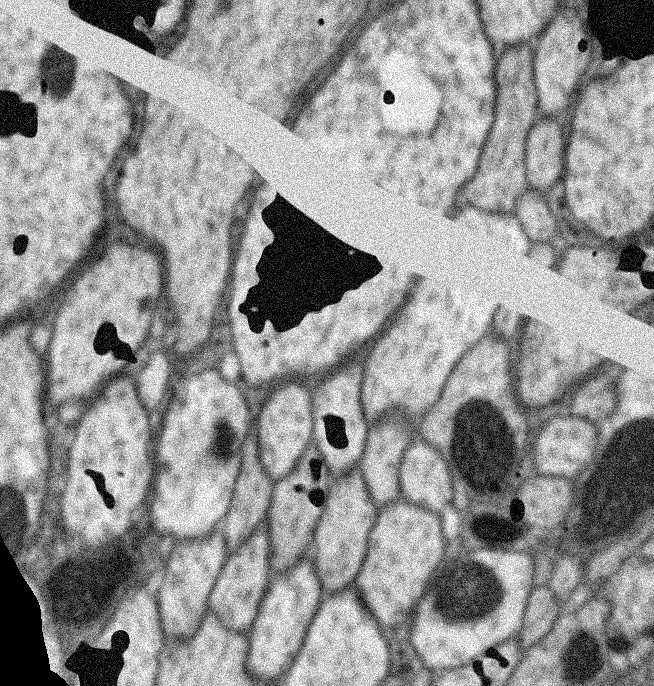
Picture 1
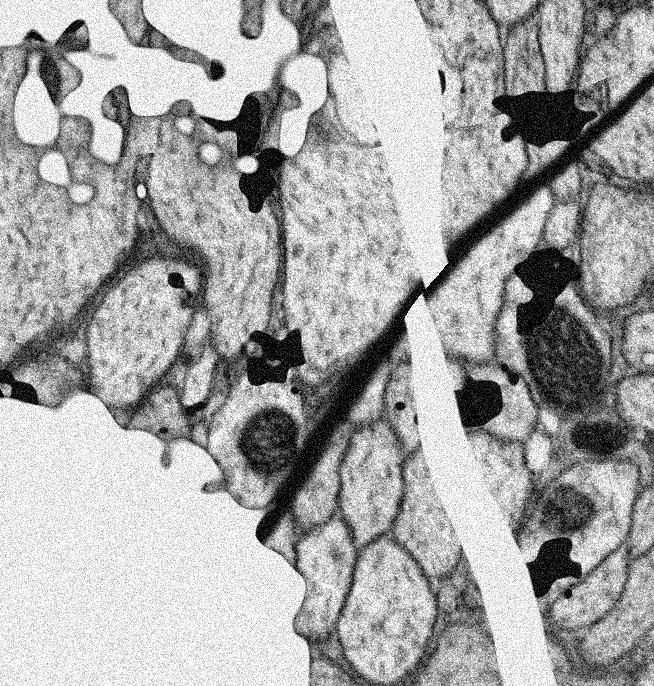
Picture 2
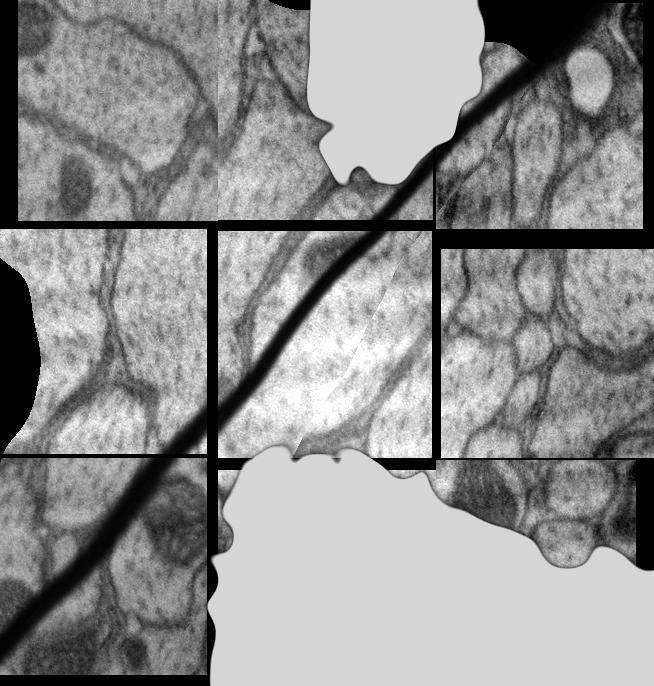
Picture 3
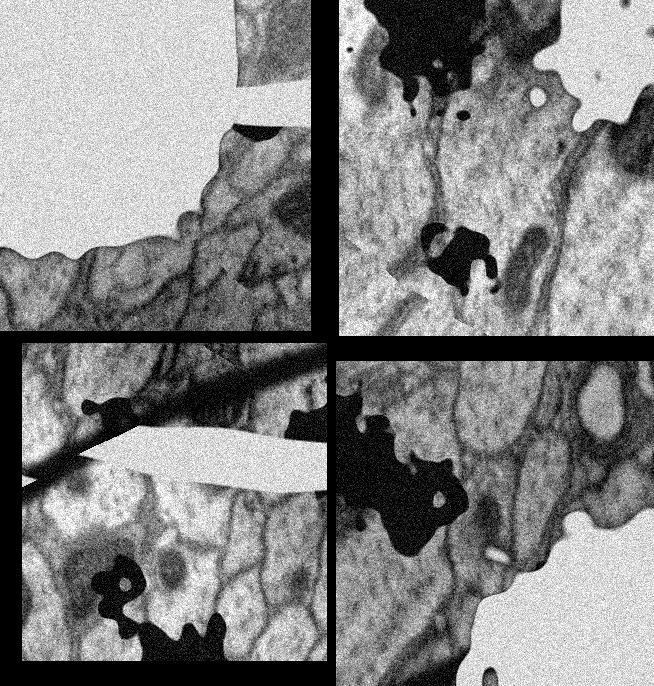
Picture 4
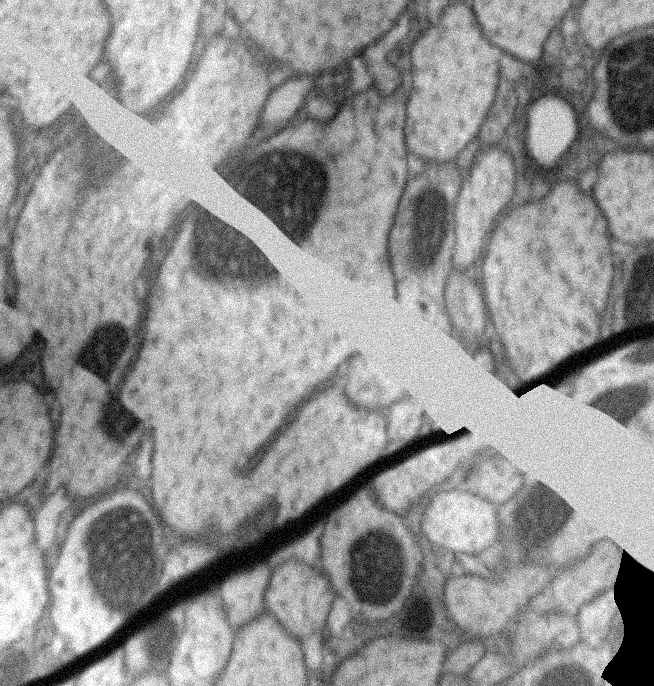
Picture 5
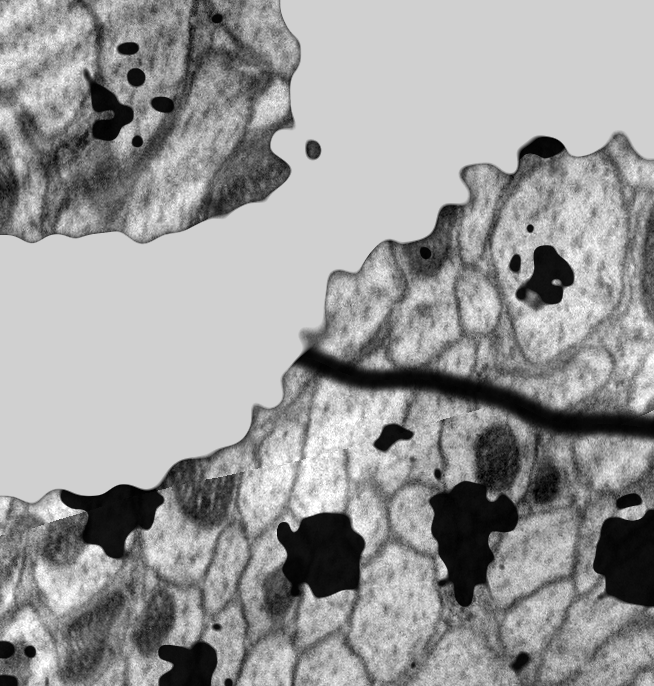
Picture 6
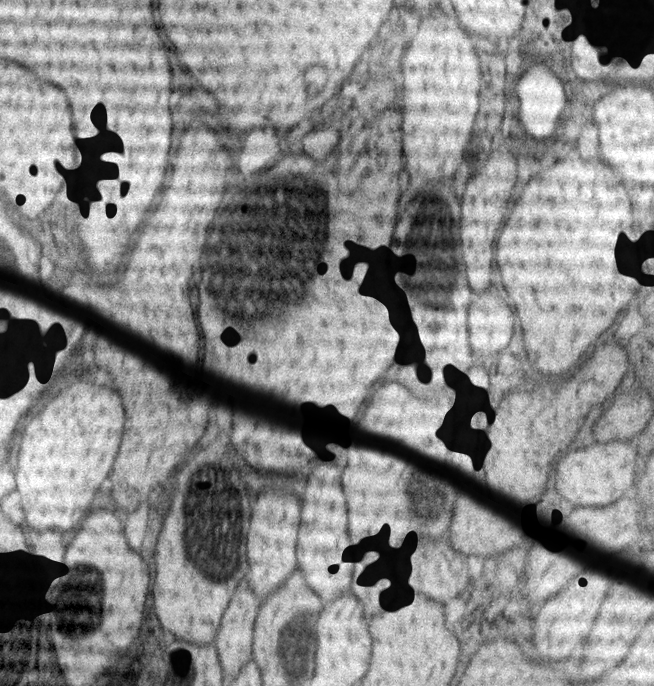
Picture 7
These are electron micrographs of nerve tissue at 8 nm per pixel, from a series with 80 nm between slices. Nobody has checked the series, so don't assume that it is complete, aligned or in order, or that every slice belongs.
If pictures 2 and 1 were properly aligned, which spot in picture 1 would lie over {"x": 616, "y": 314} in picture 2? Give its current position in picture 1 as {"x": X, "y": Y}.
{"x": 541, "y": 417}

